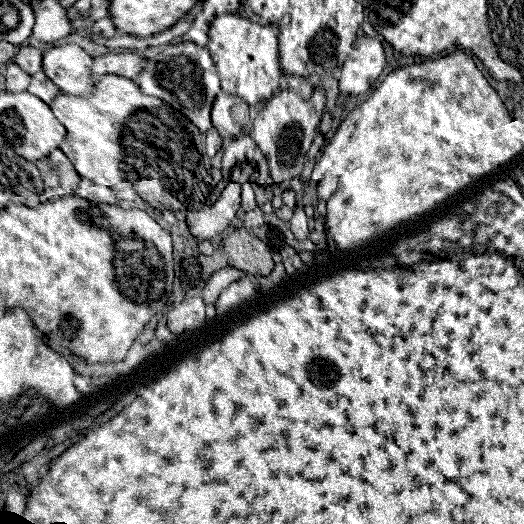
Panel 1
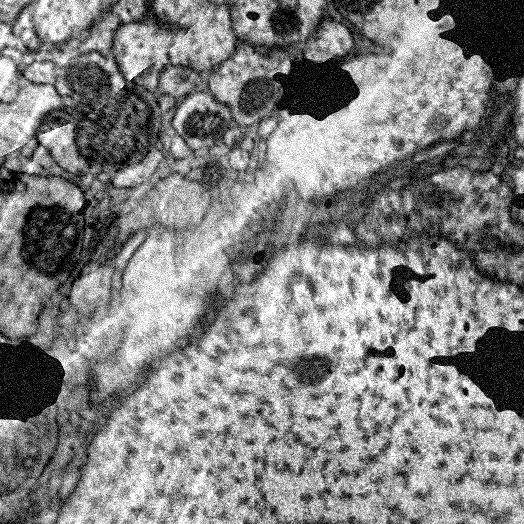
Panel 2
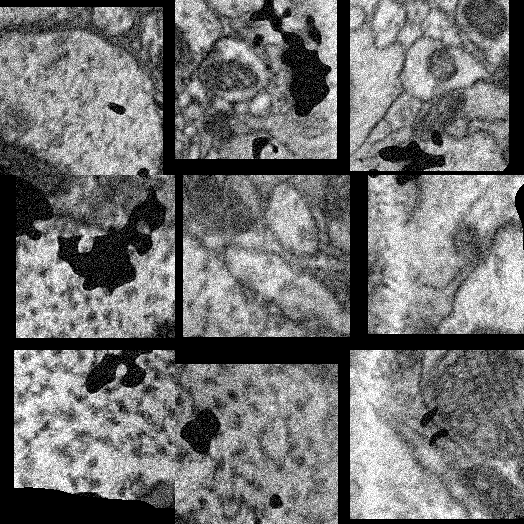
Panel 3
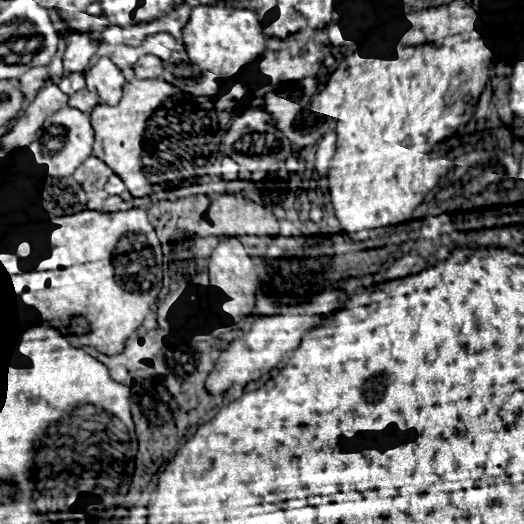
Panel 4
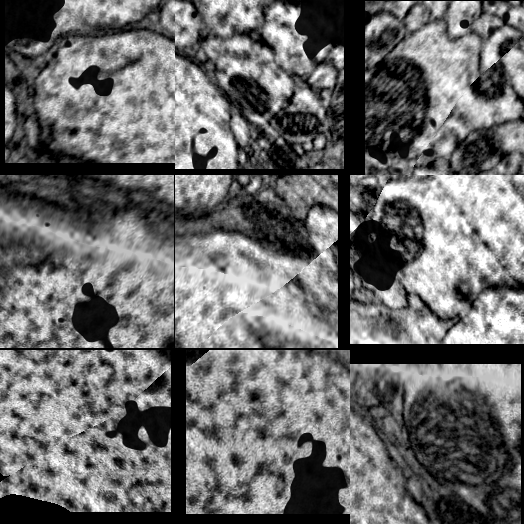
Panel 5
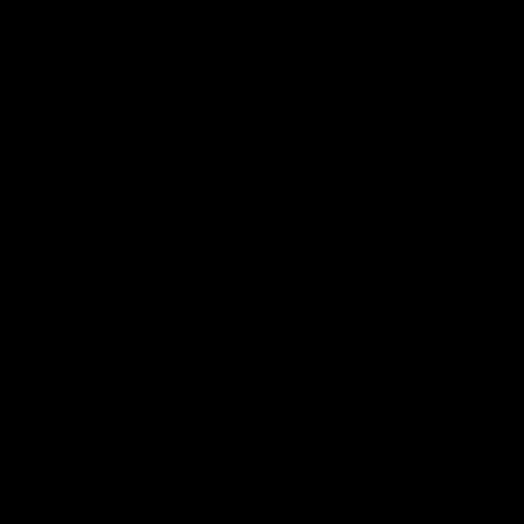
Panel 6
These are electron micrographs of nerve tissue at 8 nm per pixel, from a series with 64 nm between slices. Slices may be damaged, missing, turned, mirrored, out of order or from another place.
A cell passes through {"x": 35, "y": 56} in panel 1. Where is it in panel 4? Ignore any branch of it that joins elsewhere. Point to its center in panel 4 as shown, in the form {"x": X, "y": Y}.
{"x": 73, "y": 82}

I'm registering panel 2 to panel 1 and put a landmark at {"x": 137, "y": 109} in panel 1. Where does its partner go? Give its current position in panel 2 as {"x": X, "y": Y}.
{"x": 50, "y": 110}

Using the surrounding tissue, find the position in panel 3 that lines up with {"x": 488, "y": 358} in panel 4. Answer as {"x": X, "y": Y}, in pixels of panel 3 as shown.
{"x": 62, "y": 332}

